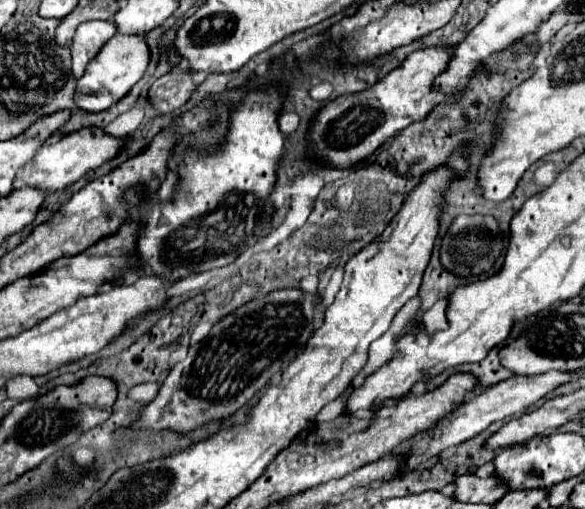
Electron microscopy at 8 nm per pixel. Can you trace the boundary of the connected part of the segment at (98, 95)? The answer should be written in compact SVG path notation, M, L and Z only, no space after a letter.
M147 33L137 35L113 35L109 43L99 51L99 55L87 65L87 71L81 79L77 79L77 97L75 105L85 111L105 111L113 103L117 103L129 89L143 77L149 65L149 45Z

